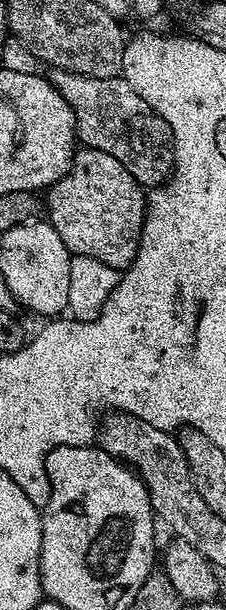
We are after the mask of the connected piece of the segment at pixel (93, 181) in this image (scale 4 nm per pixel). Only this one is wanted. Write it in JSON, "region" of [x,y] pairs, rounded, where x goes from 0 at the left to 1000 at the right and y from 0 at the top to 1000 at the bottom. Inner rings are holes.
{"region":[[[341,243],[319,272],[208,311],[204,356],[239,379],[274,385],[301,413],[341,421],[412,421],[469,438],[544,444],[611,418],[646,316],[628,305],[469,248]]]}

